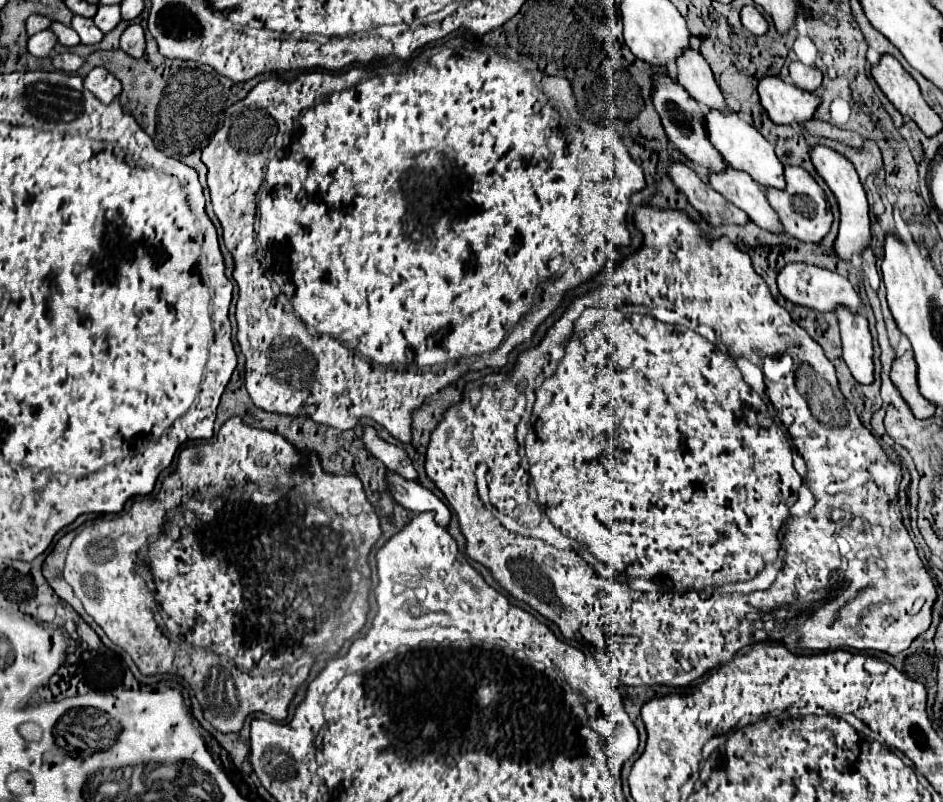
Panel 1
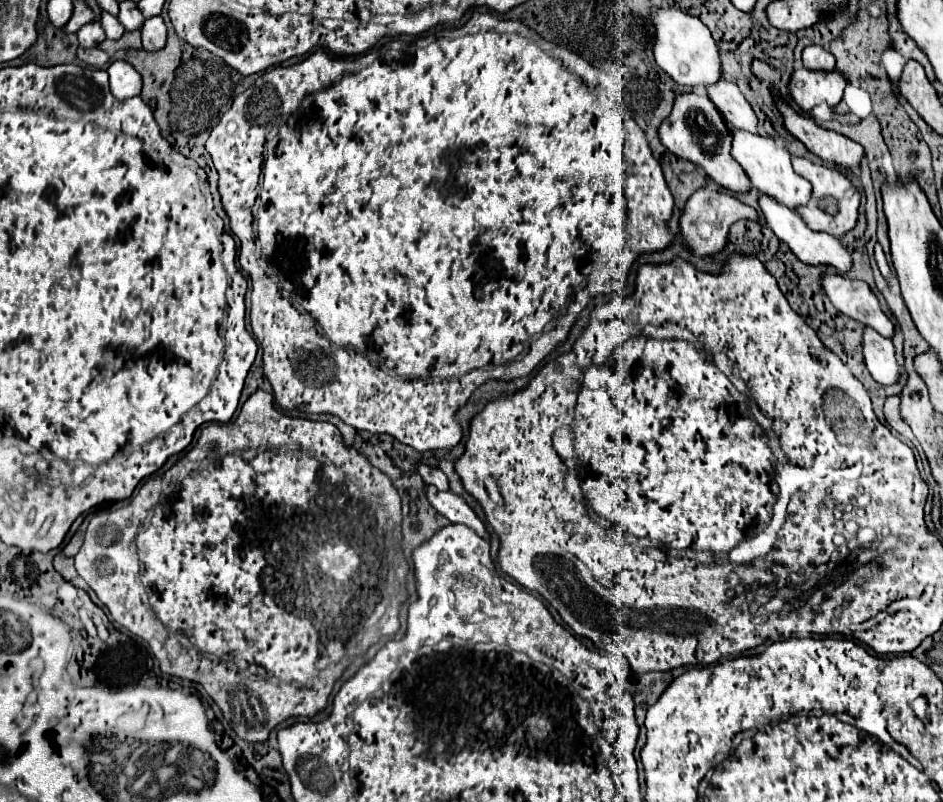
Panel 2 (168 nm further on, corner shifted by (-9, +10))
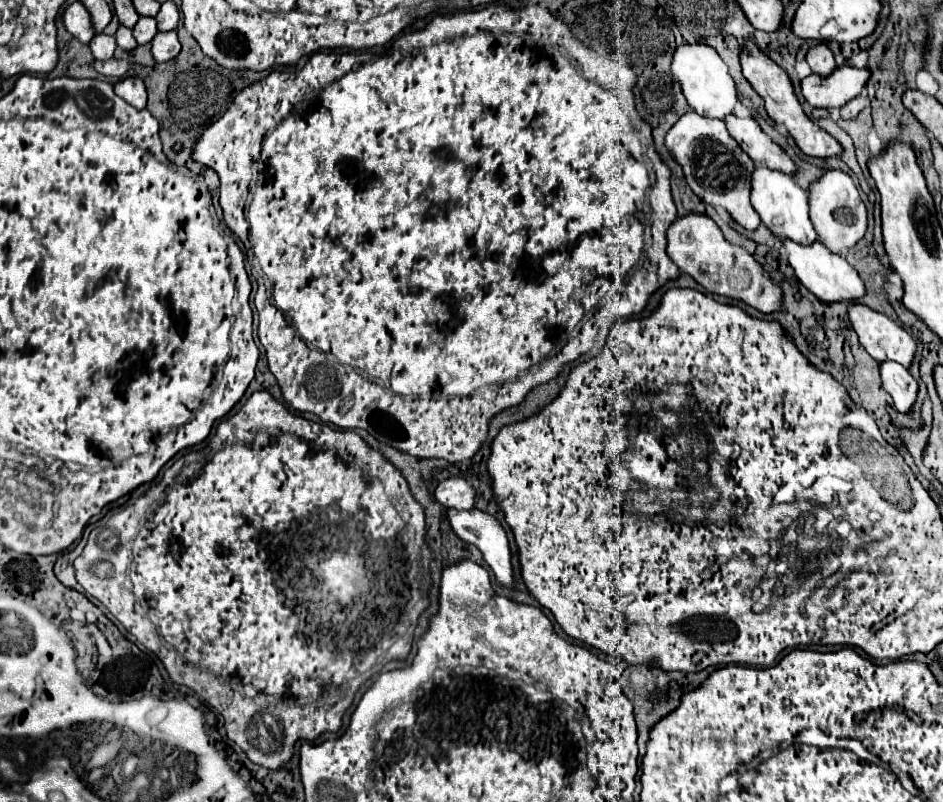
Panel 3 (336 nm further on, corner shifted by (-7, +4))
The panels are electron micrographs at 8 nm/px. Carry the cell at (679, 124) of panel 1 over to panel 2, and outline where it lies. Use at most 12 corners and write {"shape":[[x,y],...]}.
{"shape":[[705,91],[677,95],[659,139],[717,185],[747,191]]}

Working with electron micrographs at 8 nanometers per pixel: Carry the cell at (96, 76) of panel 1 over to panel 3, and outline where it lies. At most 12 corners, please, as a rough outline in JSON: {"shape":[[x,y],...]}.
{"shape":[[127,77],[115,93],[135,109],[145,109],[147,91],[141,79]]}

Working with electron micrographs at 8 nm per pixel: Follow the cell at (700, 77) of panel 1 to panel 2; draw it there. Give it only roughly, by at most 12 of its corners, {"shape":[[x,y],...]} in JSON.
{"shape":[[733,81],[709,85],[707,97],[727,125],[757,131],[757,117]]}

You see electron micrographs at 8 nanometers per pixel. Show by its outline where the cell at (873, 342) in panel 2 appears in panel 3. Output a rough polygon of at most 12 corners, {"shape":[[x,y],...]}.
{"shape":[[881,363],[883,389],[909,415],[919,385],[899,363]]}

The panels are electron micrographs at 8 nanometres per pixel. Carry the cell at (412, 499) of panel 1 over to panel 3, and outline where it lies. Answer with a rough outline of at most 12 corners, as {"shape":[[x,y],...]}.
{"shape":[[483,511],[447,513],[453,531],[475,545],[503,589],[515,589],[509,539]]}

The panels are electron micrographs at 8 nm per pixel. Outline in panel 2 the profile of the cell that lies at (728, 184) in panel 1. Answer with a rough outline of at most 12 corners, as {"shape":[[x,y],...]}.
{"shape":[[759,193],[767,227],[809,265],[851,269],[833,235],[813,231],[791,209]]}

